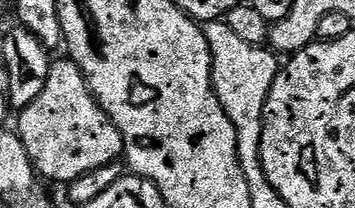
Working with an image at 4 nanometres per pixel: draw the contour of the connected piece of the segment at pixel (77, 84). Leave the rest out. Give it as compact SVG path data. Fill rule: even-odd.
M71 58L63 59L52 64L50 74L46 78L46 86L42 86L42 94L38 94L38 98L34 98L34 102L30 102L30 106L19 113L19 138L24 143L24 149L28 151L33 168L45 181L67 182L90 170L98 170L98 166L117 163L124 156L122 134L92 95L82 70Z

